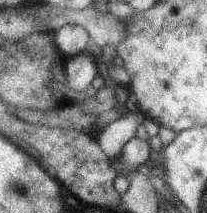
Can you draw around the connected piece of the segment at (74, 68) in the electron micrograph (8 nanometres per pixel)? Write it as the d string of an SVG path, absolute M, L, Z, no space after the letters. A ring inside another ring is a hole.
M86 49L66 61L65 69L69 78L68 86L73 90L86 91L95 78L102 74L98 57L92 49Z

